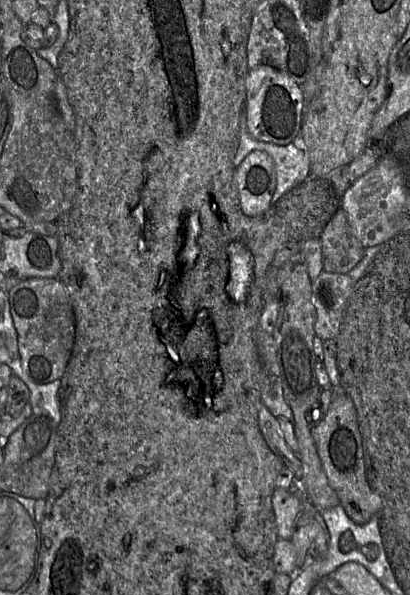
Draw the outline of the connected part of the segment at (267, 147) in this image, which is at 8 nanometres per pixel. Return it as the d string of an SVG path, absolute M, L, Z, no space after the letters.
M244 107L239 122L239 145L233 159L235 169L254 150L264 151L272 158L274 163L276 188L271 200L272 206L294 186L312 176L302 138L299 136L288 145L276 145L255 139L247 129L247 117Z

